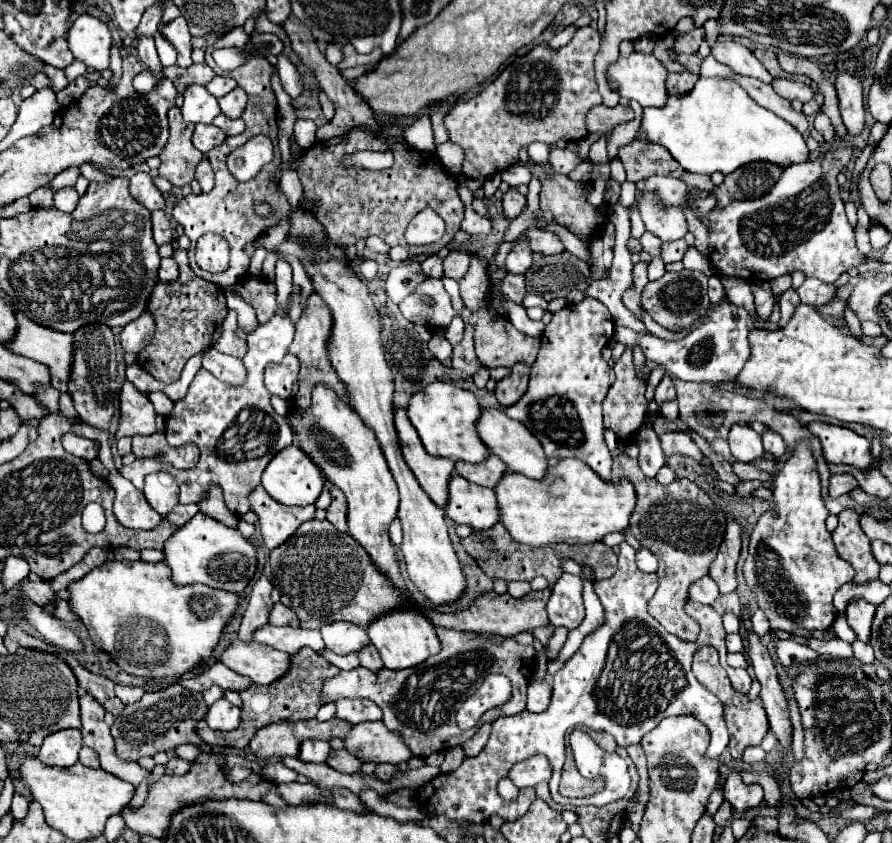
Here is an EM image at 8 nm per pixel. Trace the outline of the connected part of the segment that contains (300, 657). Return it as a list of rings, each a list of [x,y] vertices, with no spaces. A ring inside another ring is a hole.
[[[300,649],[298,653],[290,655],[290,669],[274,683],[270,685],[252,685],[250,689],[242,689],[242,721],[236,731],[220,733],[210,731],[206,721],[198,721],[198,735],[208,745],[222,745],[222,747],[246,747],[254,733],[270,723],[276,721],[300,721],[300,719],[312,719],[316,717],[318,709],[324,705],[322,701],[322,685],[326,679],[338,675],[340,669],[336,665],[330,665],[322,655],[316,655],[312,649]]]

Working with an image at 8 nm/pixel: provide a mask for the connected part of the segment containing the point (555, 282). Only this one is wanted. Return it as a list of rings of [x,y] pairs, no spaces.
[[[568,251],[534,261],[524,277],[528,293],[538,293],[546,301],[566,297],[574,289],[584,291],[594,281],[588,263]]]

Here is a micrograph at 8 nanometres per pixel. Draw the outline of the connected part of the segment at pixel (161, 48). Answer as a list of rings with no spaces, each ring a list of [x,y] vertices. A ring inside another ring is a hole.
[[[156,33],[154,35],[154,41],[156,41],[156,49],[158,49],[158,55],[160,55],[160,61],[164,67],[170,67],[176,63],[176,49],[160,35]]]

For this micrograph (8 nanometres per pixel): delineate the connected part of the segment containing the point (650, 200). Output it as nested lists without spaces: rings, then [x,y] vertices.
[[[636,193],[636,207],[646,229],[662,241],[676,241],[688,233],[688,223],[682,209],[658,205],[658,193]]]

